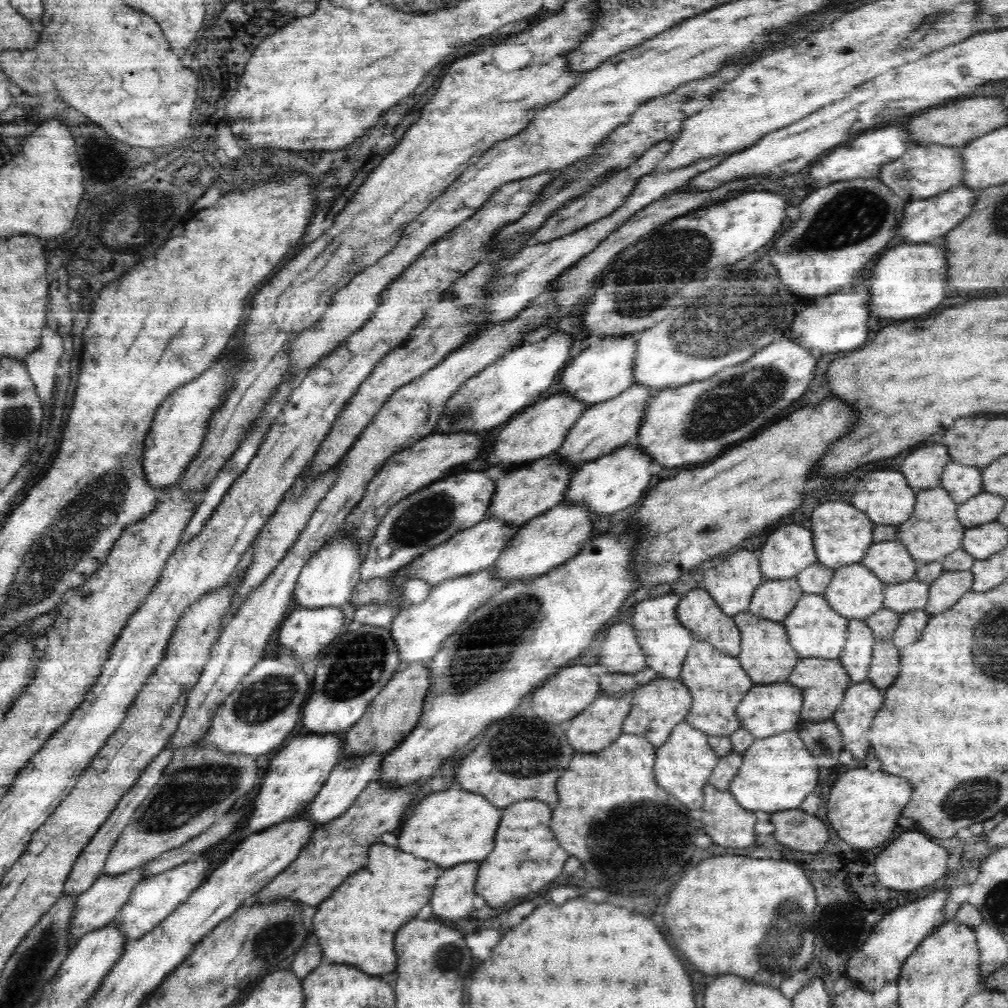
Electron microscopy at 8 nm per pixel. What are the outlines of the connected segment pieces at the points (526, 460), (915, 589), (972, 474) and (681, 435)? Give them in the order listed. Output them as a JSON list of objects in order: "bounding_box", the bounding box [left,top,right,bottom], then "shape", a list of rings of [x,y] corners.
[{"bounding_box":[484,392,587,470],"shape":[[[566,392],[538,400],[532,406],[526,407],[494,433],[494,446],[484,450],[484,454],[488,454],[490,466],[508,470],[542,460],[549,455],[556,455],[570,428],[576,424],[576,420],[587,407],[586,403]]]},{"bounding_box":[884,578,930,613],"shape":[[[911,578],[906,582],[885,585],[884,608],[892,609],[899,613],[913,610],[922,610],[928,602],[930,583]]]},{"bounding_box":[940,462,983,503],"shape":[[[958,462],[947,464],[942,472],[940,486],[957,503],[963,503],[983,491],[982,472]]]},{"bounding_box":[634,336,818,470],"shape":[[[784,336],[758,350],[746,362],[728,366],[710,378],[655,392],[648,400],[634,445],[665,470],[714,458],[728,444],[746,438],[768,418],[802,398],[814,378],[816,364],[818,358],[812,356],[812,351]]]}]

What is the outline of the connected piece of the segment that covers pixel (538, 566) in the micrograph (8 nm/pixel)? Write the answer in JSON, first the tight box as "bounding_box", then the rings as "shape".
{"bounding_box":[491,502,592,582],"shape":[[[562,502],[531,518],[518,531],[491,568],[496,577],[510,582],[532,580],[578,554],[592,535],[592,511],[584,503]]]}

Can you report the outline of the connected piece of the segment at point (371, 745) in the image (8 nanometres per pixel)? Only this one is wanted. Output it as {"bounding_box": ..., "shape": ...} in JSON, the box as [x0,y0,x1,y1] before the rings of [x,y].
{"bounding_box":[342,663,430,759],"shape":[[[410,663],[403,666],[390,678],[378,696],[366,708],[366,714],[356,722],[356,725],[344,733],[345,743],[342,746],[343,759],[356,758],[362,754],[374,754],[394,751],[408,734],[419,726],[418,720],[422,714],[424,698],[430,690],[430,669],[423,663]]]}

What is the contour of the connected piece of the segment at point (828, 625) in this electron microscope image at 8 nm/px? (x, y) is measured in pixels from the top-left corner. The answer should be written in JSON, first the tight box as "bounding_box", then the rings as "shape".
{"bounding_box":[782,593,848,658],"shape":[[[803,593],[782,623],[786,627],[790,644],[800,658],[840,658],[846,642],[848,619],[832,610],[823,594]]]}

